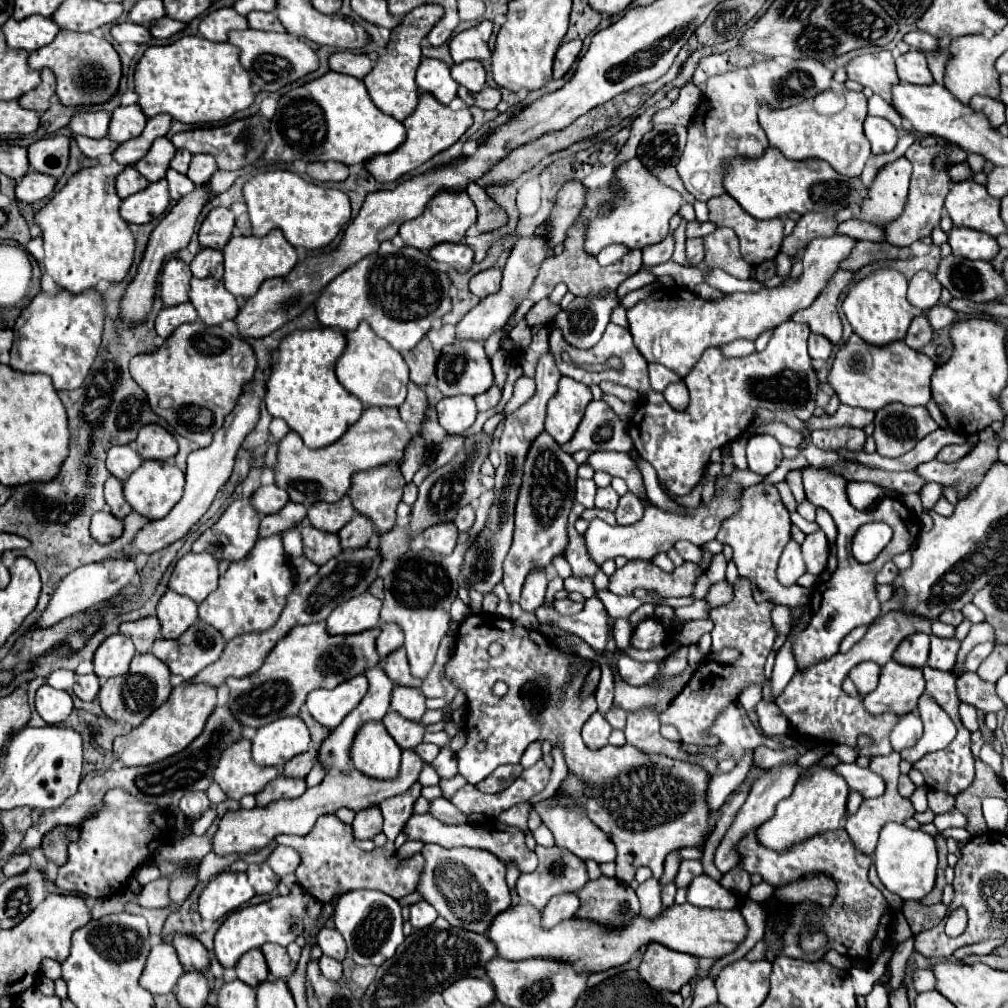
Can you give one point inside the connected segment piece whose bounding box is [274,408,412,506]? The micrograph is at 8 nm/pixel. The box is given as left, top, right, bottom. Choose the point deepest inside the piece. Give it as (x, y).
(380, 437)

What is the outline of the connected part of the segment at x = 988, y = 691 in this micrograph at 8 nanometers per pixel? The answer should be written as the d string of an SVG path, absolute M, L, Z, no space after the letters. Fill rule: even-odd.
M968 672L956 680L956 692L960 694L960 702L966 702L980 710L984 716L988 712L998 712L1004 708L1004 702L996 696L996 690L990 682L978 678L978 674Z

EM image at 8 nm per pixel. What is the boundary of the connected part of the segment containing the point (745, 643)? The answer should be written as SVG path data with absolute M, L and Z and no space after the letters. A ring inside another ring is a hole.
M740 578L738 584L734 584L734 600L726 606L720 606L712 610L712 620L716 622L712 630L712 652L710 658L692 674L690 682L684 686L684 690L670 702L670 706L660 714L660 722L672 724L680 732L680 740L684 744L696 744L696 746L719 745L718 738L704 736L704 730L712 726L716 716L738 698L738 694L748 684L764 684L764 662L768 654L772 652L776 630L770 620L774 604L756 604L752 600L750 582ZM722 648L738 648L740 660L734 664L718 664L714 660L714 654Z

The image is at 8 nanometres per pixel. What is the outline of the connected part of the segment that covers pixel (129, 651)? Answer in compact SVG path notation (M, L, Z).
M114 634L106 638L100 648L94 654L94 674L100 678L112 678L122 676L128 672L130 662L134 658L134 646L130 638L124 638L122 634Z

